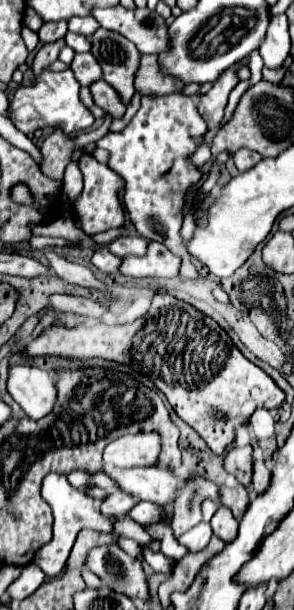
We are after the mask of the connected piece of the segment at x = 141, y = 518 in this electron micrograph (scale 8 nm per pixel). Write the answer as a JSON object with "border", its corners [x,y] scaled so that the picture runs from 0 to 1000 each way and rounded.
{"border":[[[480,823],[480,826],[459,826],[452,836],[439,836],[432,849],[480,856],[480,862],[500,862],[500,859],[554,856],[561,843],[575,843],[575,839],[582,839],[582,830],[534,830],[514,823]]]}

